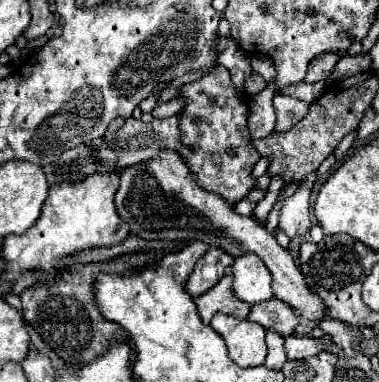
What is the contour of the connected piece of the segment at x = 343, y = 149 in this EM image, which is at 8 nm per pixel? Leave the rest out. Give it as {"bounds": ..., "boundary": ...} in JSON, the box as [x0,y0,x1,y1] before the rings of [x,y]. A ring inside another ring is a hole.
{"bounds":[334,131,356,159],"boundary":[[[352,131],[338,147],[336,147],[336,151],[334,151],[334,155],[336,155],[336,159],[342,159],[342,157],[346,157],[348,153],[350,153],[350,149],[352,149],[352,145],[354,145],[354,141],[356,141],[356,131]]]}

